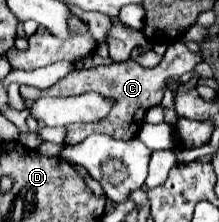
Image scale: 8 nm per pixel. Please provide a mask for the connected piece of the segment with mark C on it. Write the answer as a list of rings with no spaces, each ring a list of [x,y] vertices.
[[[176,40],[174,44],[168,46],[162,62],[156,68],[142,68],[134,60],[126,60],[126,62],[118,62],[118,64],[110,64],[110,66],[74,70],[72,74],[68,74],[58,84],[54,84],[52,88],[46,88],[46,90],[32,88],[32,86],[20,86],[20,94],[28,104],[34,104],[42,96],[76,96],[76,94],[84,94],[84,92],[98,92],[104,98],[114,100],[114,106],[110,108],[108,116],[102,118],[102,122],[75,123],[75,125],[67,126],[68,133],[64,142],[78,144],[94,132],[110,134],[110,136],[122,138],[122,140],[130,140],[138,134],[138,130],[144,122],[144,116],[146,116],[146,110],[150,106],[160,104],[164,90],[166,90],[166,80],[182,76],[186,72],[192,72],[198,62],[202,62],[202,56],[192,54],[182,40]]]

